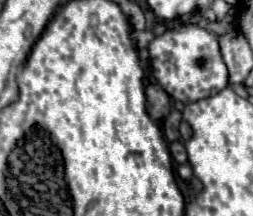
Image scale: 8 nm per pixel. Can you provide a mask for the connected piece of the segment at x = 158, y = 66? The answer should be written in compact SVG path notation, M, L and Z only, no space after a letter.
M198 24L168 26L166 34L156 36L148 50L152 58L154 78L172 98L180 102L196 102L228 88L228 68L222 60L220 44L206 28Z

